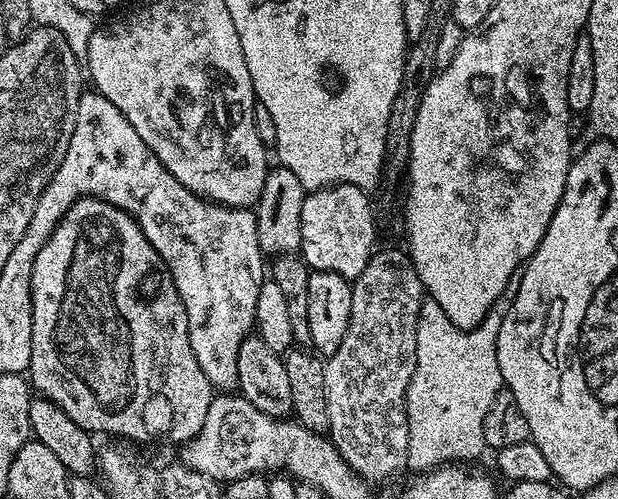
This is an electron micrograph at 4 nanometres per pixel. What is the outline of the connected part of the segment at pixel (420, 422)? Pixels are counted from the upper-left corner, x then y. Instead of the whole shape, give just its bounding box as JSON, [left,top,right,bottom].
[407,300,504,471]

